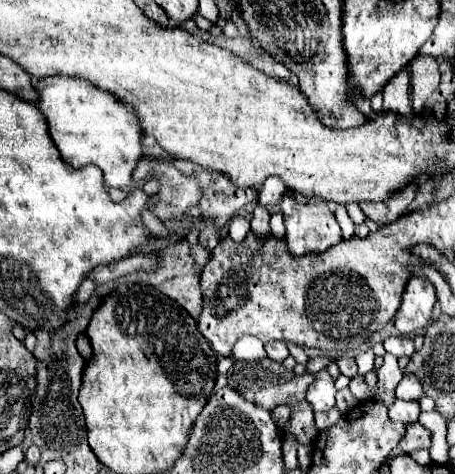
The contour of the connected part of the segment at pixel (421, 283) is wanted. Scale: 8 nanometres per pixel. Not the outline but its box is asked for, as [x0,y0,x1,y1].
[394,277,436,335]

